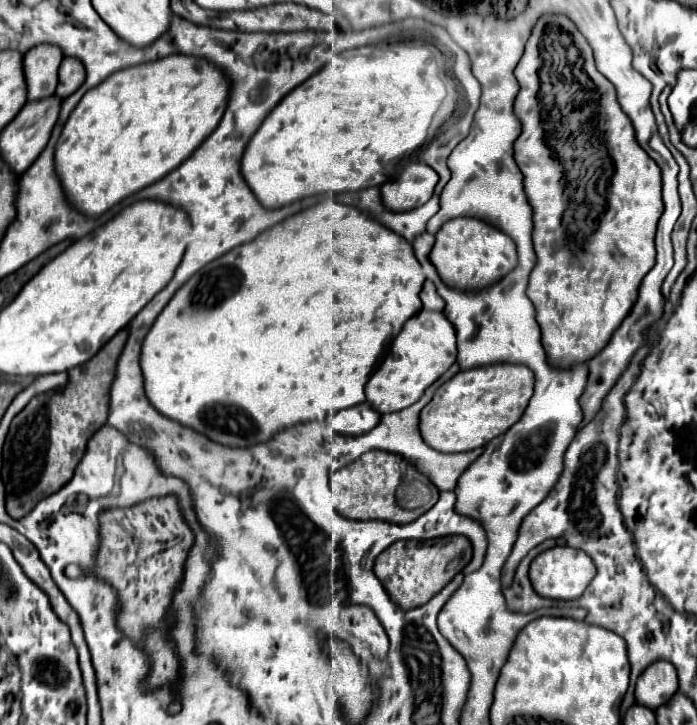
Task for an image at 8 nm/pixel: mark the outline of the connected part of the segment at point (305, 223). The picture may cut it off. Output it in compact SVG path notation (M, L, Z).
M336 199L322 201L314 207L308 207L284 219L276 227L264 231L254 241L238 245L226 255L208 263L176 291L176 295L158 315L158 319L154 321L152 329L148 331L142 343L140 369L144 375L146 397L156 407L156 411L162 413L164 417L178 421L180 425L226 447L252 447L252 445L270 441L276 433L290 429L292 425L298 425L304 421L324 421L326 417L342 409L348 409L366 401L364 387L370 375L374 373L378 361L382 359L384 349L396 339L396 333L400 333L404 323L422 309L422 301L418 293L422 289L424 279L426 277L422 273L422 267L416 261L412 245L406 239L382 227L380 223L376 223L372 217L358 211L356 207L342 205Z

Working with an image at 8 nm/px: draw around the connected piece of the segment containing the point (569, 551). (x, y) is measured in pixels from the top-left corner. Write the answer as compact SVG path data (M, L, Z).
M570 545L546 549L530 565L530 581L536 589L536 593L542 597L552 597L552 599L566 599L566 601L578 599L586 591L586 587L590 585L590 579L594 575L596 575L596 565L588 557L588 553L584 553L576 547L570 547Z

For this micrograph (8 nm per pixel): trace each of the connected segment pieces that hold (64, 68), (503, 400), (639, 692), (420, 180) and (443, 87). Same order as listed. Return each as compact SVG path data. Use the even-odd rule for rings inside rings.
M64 57L62 65L60 65L60 81L58 81L56 97L60 97L60 99L70 97L84 83L84 77L86 77L84 65L78 59Z
M498 363L498 365L460 371L452 379L448 379L436 391L432 401L422 409L422 413L420 413L420 433L432 449L442 451L442 453L466 453L466 451L484 447L494 437L506 433L522 417L532 393L534 393L534 377L532 377L532 371L524 365Z
M656 661L640 675L636 683L636 703L650 709L658 709L660 705L664 705L664 701L670 701L676 691L676 667L668 661Z
M408 163L394 181L380 187L380 197L390 211L410 211L424 205L438 183L438 175L426 163Z
M408 41L408 43L396 43L396 45L376 43L376 45L366 45L366 47L358 47L358 49L350 49L350 51L342 51L338 55L334 55L324 65L322 71L318 71L308 81L304 81L302 85L292 89L292 93L288 93L276 105L276 109L272 109L272 113L264 119L264 123L258 127L258 131L248 141L248 145L244 149L244 155L242 155L242 175L244 175L246 183L248 183L248 187L254 191L254 195L258 197L258 201L266 209L280 209L280 207L292 205L292 203L296 203L296 201L300 201L304 197L310 197L310 195L362 191L362 189L368 189L368 187L382 185L388 179L388 173L394 169L392 163L396 159L414 153L418 147L422 147L428 141L428 133L430 133L430 125L432 125L434 115L438 113L438 109L444 103L444 99L456 93L454 81L440 67L444 67L444 59L438 53L438 49L434 45L428 45L428 43L422 43L422 41Z

